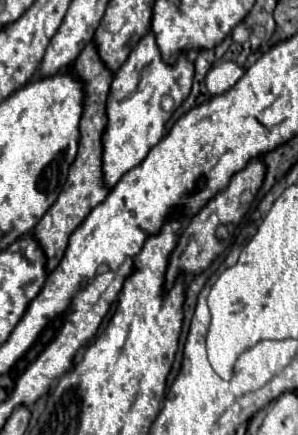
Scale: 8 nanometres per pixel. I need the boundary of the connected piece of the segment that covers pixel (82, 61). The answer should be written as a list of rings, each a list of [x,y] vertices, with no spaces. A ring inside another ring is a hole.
[[[89,43],[81,55],[75,61],[75,67],[71,69],[77,79],[85,83],[85,113],[81,117],[81,145],[77,153],[77,161],[73,163],[73,169],[69,169],[69,177],[65,183],[65,189],[59,193],[57,201],[49,207],[45,217],[37,223],[35,227],[35,237],[39,245],[43,247],[47,255],[47,271],[57,269],[61,263],[69,237],[71,233],[85,221],[85,217],[91,213],[93,207],[105,201],[109,195],[111,187],[105,185],[103,181],[103,133],[107,127],[107,97],[111,91],[111,81],[113,81],[113,71],[105,65],[105,61],[99,57],[97,45]]]

